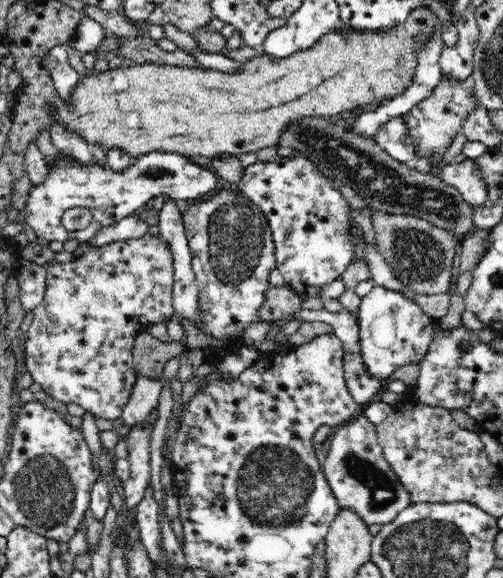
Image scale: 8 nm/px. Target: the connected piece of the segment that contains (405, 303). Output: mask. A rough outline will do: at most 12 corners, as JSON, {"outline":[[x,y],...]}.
{"outline":[[377,284],[361,299],[360,353],[371,376],[420,362],[434,320]]}

